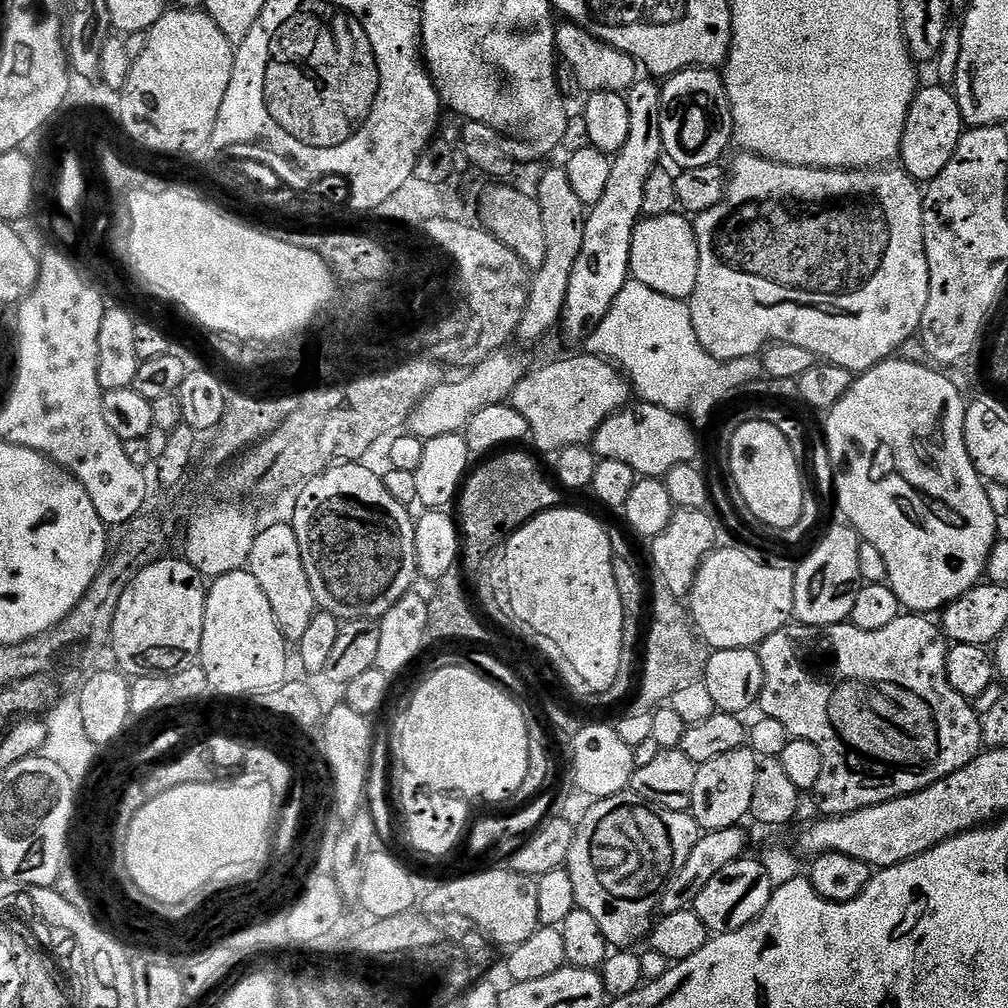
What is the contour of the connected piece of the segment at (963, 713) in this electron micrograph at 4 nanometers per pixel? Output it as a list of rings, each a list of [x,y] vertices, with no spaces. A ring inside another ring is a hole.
[[[902,614],[890,622],[890,626],[882,626],[882,630],[858,630],[851,622],[835,624],[829,628],[815,628],[805,624],[790,622],[782,630],[770,634],[758,646],[762,670],[764,671],[764,685],[758,701],[758,708],[764,716],[774,718],[786,726],[789,737],[806,742],[814,742],[818,750],[822,750],[822,774],[818,778],[814,789],[816,807],[825,817],[845,816],[870,806],[878,806],[882,802],[890,802],[894,798],[909,796],[921,792],[934,782],[962,770],[973,758],[979,756],[984,744],[984,725],[982,716],[973,708],[973,701],[969,697],[958,694],[954,686],[950,686],[950,678],[946,674],[946,658],[950,641],[944,635],[943,627],[936,624],[935,619],[924,614]],[[800,648],[808,656],[820,656],[824,668],[808,668],[804,660],[800,660]]]

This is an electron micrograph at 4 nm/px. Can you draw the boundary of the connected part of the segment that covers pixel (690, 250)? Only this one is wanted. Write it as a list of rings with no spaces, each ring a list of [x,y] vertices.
[[[667,212],[664,216],[644,216],[637,224],[630,246],[630,276],[633,281],[648,286],[668,298],[687,301],[698,282],[698,242],[693,221],[687,215]]]

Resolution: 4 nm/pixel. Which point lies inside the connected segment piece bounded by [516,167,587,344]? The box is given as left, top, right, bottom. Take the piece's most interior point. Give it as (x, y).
(563, 214)

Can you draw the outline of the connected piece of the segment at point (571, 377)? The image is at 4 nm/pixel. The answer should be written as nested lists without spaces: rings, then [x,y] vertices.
[[[583,355],[544,364],[533,372],[531,369],[512,391],[512,407],[527,418],[531,443],[536,443],[544,452],[559,454],[564,448],[587,445],[602,422],[629,407],[633,399],[629,379],[615,363],[603,356]]]

